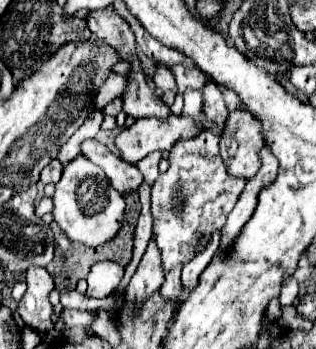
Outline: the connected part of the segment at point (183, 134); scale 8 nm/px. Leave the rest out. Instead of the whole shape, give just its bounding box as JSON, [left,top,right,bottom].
[115,115,203,163]

